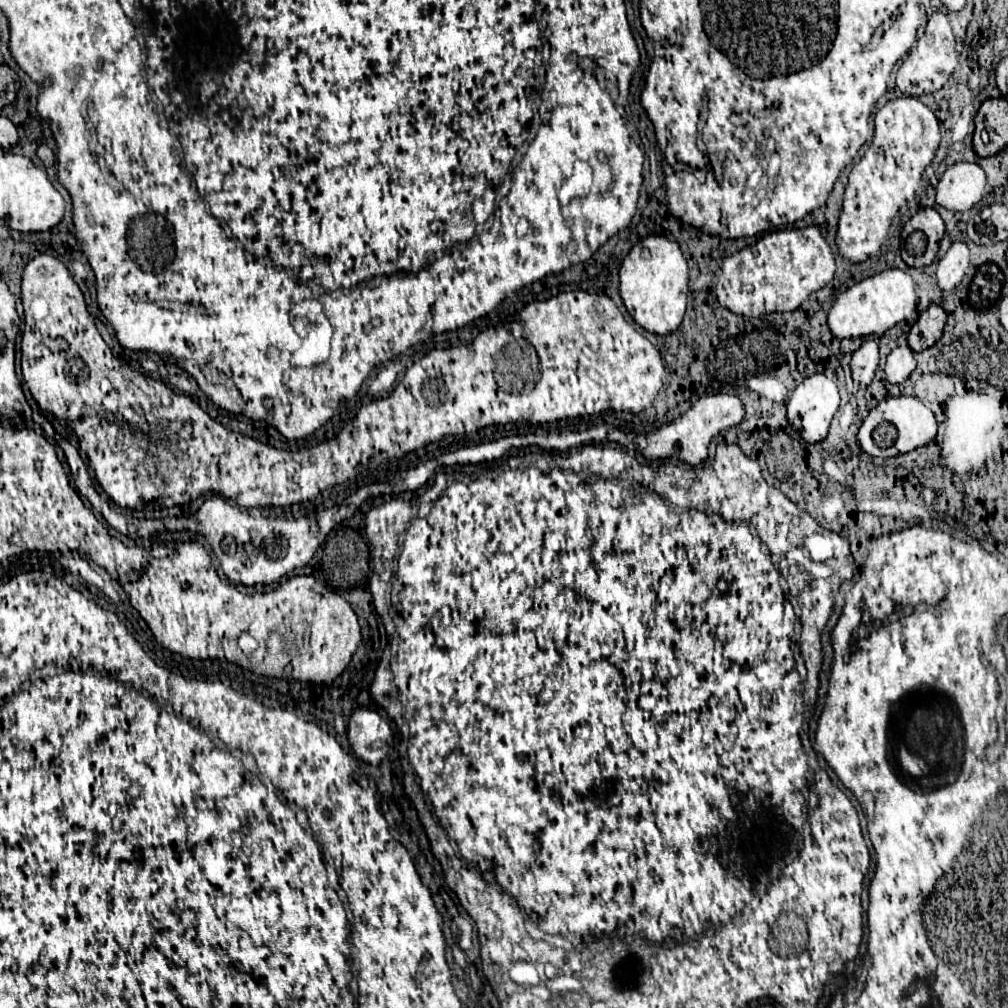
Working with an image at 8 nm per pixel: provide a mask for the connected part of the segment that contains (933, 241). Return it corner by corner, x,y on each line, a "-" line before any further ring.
924,208
910,218
910,224
916,230
922,230
928,236
928,248
924,252
924,264
930,264
939,250
940,240
944,236
944,220
934,208

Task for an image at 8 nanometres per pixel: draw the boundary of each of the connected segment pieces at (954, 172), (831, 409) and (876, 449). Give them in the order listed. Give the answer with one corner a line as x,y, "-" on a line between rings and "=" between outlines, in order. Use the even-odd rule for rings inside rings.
958,162
946,168
936,186
936,204
966,212
982,200
986,192
986,174
978,164
=
814,374
792,392
788,402
788,422
798,428
808,444
822,442
828,436
828,426
838,404
840,394
836,384
824,374
=
912,396
886,398
874,410
870,410
868,418
864,420
858,432
858,442
866,454
890,458
930,444
936,436
936,428
938,424
932,410
928,410
918,398
912,398

